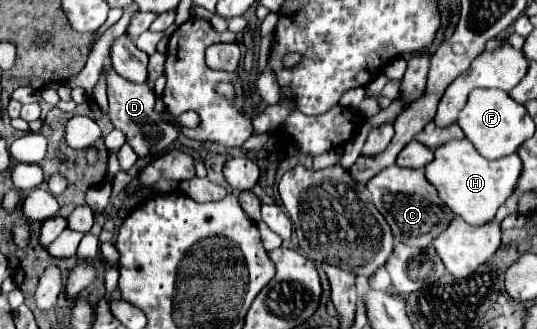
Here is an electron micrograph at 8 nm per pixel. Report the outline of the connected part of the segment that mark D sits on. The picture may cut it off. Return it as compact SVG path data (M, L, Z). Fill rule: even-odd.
M113 69L107 75L107 97L109 97L109 121L115 129L123 131L127 143L137 153L137 157L149 157L149 153L165 153L171 143L179 137L179 131L165 123L159 113L155 113L155 93L151 87L129 83L119 77Z

